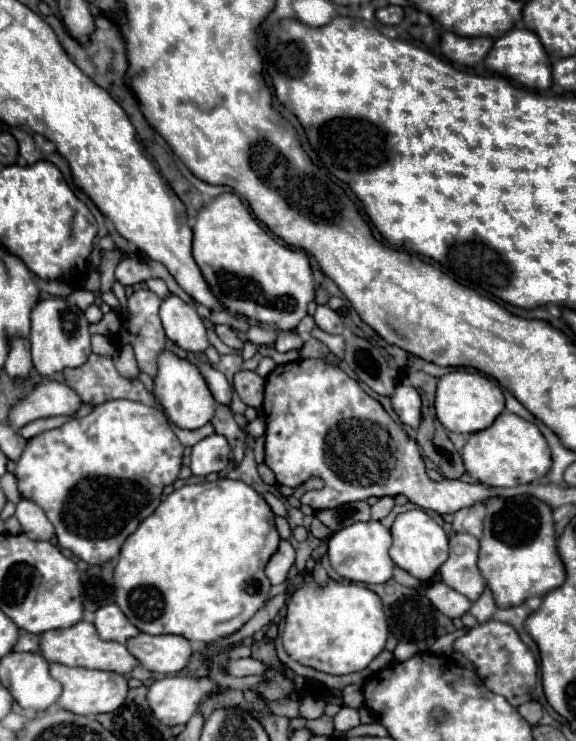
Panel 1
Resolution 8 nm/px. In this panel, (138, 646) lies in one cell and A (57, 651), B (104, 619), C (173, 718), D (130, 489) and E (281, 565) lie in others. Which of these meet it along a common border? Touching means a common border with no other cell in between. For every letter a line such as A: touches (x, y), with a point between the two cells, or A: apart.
A: touches (131, 654)
B: touches (132, 636)
C: touches (169, 675)
D: apart
E: apart

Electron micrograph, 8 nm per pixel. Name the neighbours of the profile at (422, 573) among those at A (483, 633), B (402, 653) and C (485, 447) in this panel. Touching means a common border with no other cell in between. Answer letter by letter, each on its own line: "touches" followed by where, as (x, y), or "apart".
A: apart
B: apart
C: apart

